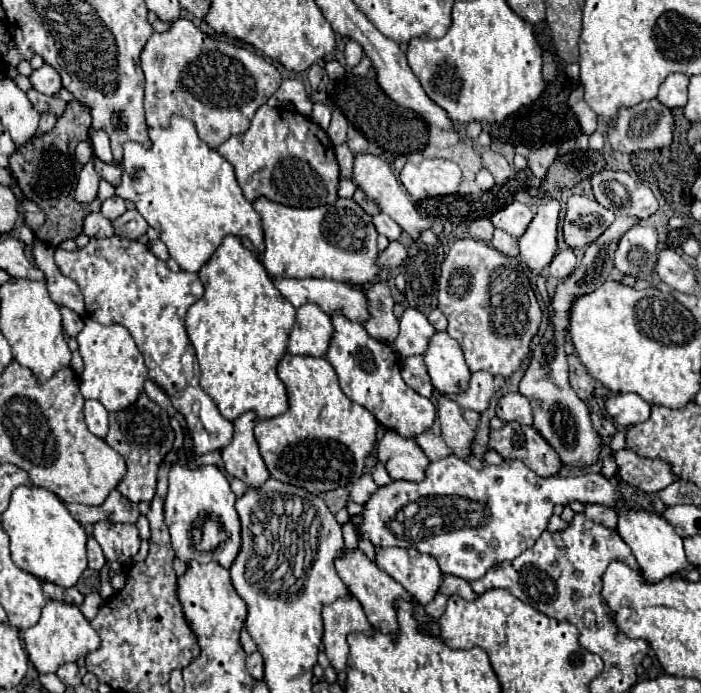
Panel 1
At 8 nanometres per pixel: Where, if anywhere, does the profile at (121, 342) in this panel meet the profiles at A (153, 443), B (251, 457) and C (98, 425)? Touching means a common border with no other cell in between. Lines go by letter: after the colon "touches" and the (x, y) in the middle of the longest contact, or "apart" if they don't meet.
A: touches (128, 406)
B: apart
C: touches (100, 403)

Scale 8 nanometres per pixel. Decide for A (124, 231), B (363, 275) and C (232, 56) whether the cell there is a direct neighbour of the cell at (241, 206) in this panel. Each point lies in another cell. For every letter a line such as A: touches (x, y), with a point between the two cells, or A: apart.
A: touches (143, 217)
B: touches (262, 227)
C: touches (194, 125)

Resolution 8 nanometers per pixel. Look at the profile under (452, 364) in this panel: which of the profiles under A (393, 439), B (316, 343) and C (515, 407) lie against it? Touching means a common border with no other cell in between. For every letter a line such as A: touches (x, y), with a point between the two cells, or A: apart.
A: apart
B: apart
C: apart

